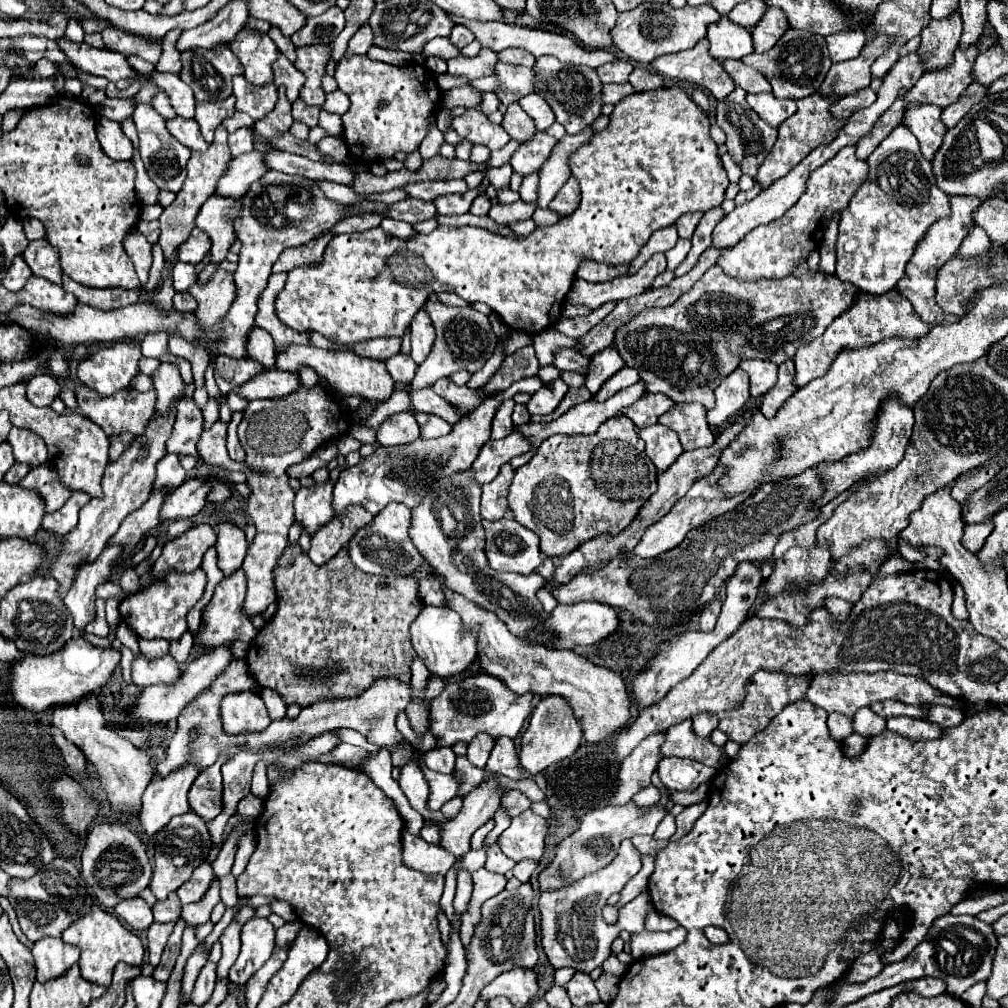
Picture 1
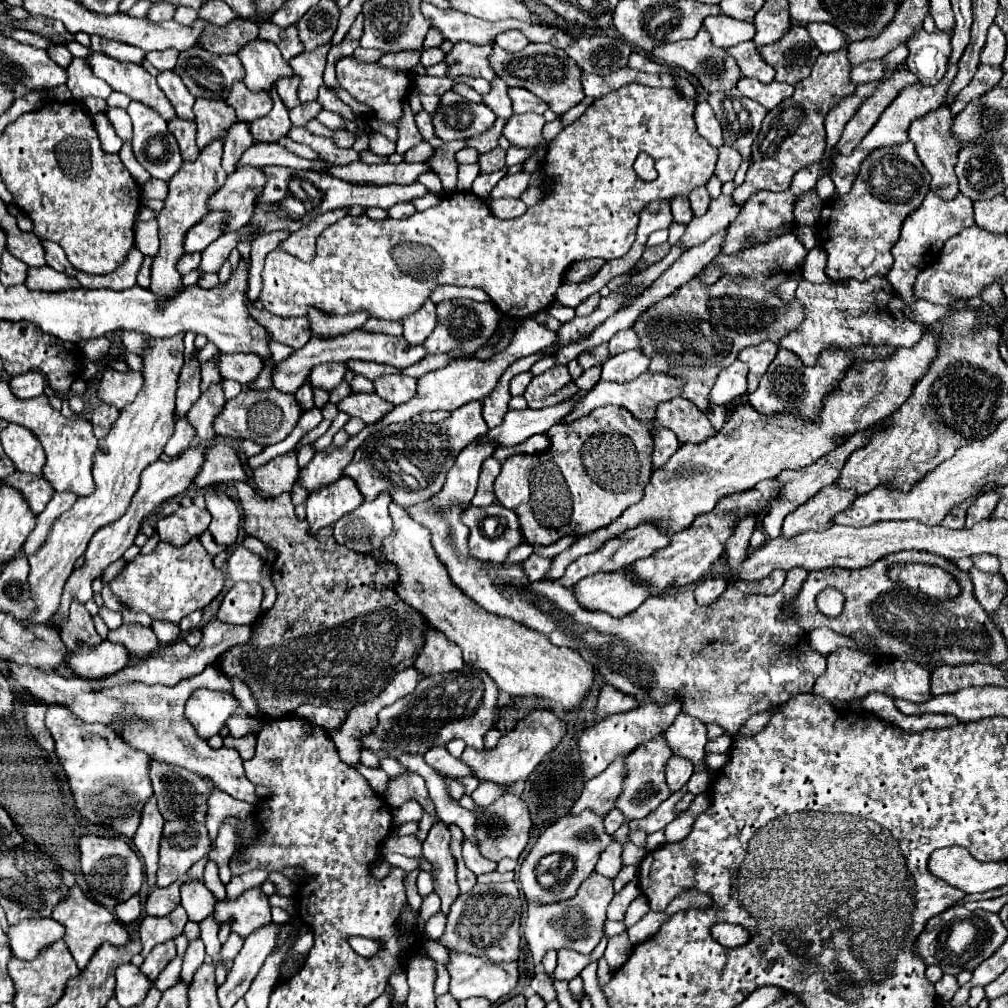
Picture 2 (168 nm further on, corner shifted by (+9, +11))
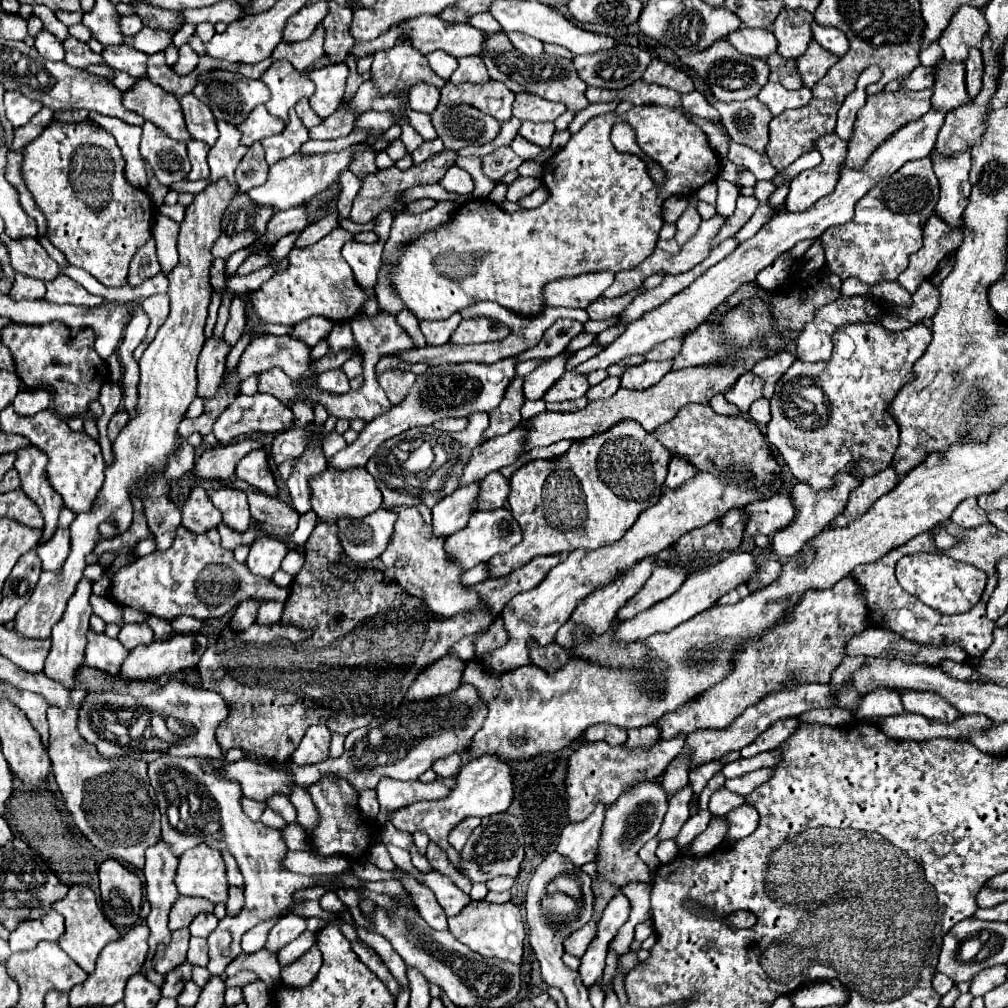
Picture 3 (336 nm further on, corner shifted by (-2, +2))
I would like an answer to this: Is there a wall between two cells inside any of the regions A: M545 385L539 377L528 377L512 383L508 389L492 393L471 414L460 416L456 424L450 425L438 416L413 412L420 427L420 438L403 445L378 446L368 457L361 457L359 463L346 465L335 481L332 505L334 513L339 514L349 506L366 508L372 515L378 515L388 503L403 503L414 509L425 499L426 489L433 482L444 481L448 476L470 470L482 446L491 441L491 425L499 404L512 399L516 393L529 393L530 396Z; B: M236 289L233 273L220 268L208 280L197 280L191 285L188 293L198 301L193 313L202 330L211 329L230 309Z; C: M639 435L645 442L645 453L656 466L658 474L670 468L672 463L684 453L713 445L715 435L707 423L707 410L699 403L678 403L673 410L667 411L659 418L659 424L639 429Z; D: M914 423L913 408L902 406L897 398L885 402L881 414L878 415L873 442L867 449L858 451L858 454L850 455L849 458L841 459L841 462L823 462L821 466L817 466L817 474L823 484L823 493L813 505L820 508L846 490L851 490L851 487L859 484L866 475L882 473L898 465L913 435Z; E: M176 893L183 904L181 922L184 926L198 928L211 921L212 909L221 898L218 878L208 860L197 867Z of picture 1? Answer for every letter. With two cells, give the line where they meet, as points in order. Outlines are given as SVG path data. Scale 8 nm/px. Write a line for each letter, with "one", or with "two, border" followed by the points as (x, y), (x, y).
A: two, border (453, 426), (447, 434), (442, 436), (420, 438)
B: one
C: two, border (659, 424), (669, 427), (677, 435), (679, 443), (684, 450)
D: one
E: two, border (217, 878), (211, 883), (209, 889), (199, 901), (183, 904)

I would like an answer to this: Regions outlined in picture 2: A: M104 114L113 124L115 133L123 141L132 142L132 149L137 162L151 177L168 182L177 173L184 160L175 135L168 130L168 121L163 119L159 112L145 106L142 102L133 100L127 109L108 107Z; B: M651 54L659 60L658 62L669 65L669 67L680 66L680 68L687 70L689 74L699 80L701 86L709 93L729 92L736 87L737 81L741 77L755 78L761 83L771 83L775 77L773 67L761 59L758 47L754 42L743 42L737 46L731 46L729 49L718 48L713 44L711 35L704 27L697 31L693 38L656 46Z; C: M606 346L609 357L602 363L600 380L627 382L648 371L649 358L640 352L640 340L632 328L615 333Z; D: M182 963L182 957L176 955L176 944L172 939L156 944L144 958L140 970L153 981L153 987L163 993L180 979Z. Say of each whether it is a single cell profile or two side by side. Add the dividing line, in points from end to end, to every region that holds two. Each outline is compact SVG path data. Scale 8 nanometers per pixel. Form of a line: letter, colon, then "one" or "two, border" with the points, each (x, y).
A: two, border (126, 109), (131, 122), (131, 141)
B: two, border (726, 49), (735, 61), (742, 76)
C: two, border (639, 349), (631, 348), (609, 357)
D: two, border (176, 955), (159, 972), (154, 981)

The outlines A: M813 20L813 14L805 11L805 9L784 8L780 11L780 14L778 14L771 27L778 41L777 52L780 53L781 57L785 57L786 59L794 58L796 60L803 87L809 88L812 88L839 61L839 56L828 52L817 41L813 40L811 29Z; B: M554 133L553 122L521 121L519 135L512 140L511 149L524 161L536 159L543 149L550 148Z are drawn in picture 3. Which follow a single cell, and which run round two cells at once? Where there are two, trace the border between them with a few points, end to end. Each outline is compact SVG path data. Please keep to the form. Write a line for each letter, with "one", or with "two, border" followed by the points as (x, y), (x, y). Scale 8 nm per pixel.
A: two, border (812, 39), (804, 52), (796, 59)
B: two, border (519, 134), (531, 142), (543, 148)

